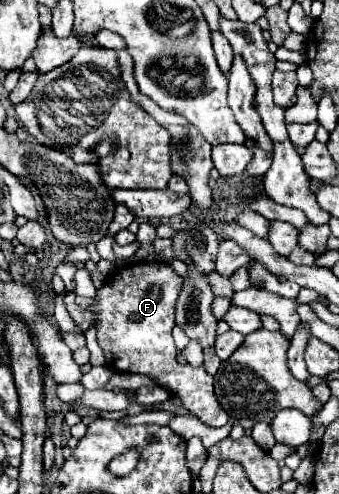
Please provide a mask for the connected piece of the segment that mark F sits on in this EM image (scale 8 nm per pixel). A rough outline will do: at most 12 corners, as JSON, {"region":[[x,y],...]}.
{"region":[[163,262],[119,268],[81,308],[117,372],[163,386],[207,426],[229,416],[203,366],[177,360],[183,278]]}

